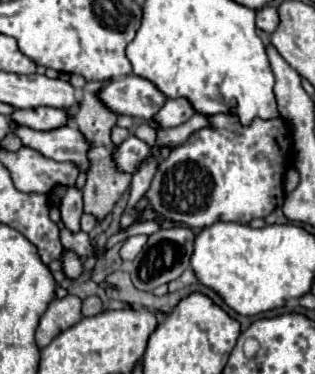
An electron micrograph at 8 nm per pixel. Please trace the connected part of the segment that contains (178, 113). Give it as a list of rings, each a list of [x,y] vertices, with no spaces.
[[[168,98],[166,104],[162,106],[162,110],[154,116],[154,120],[162,126],[162,128],[174,128],[184,124],[186,120],[190,120],[190,116],[196,110],[192,108],[192,104],[186,98]]]

